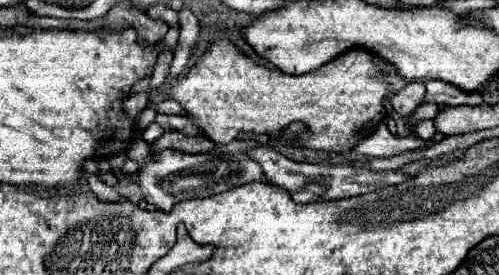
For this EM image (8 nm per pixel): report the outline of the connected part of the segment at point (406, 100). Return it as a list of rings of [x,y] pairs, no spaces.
[[[415,81],[415,83],[409,83],[405,85],[401,91],[397,91],[391,99],[389,99],[389,105],[393,107],[395,113],[399,113],[401,117],[407,117],[411,111],[417,109],[417,105],[421,103],[423,99],[423,91],[425,91],[425,85]]]

